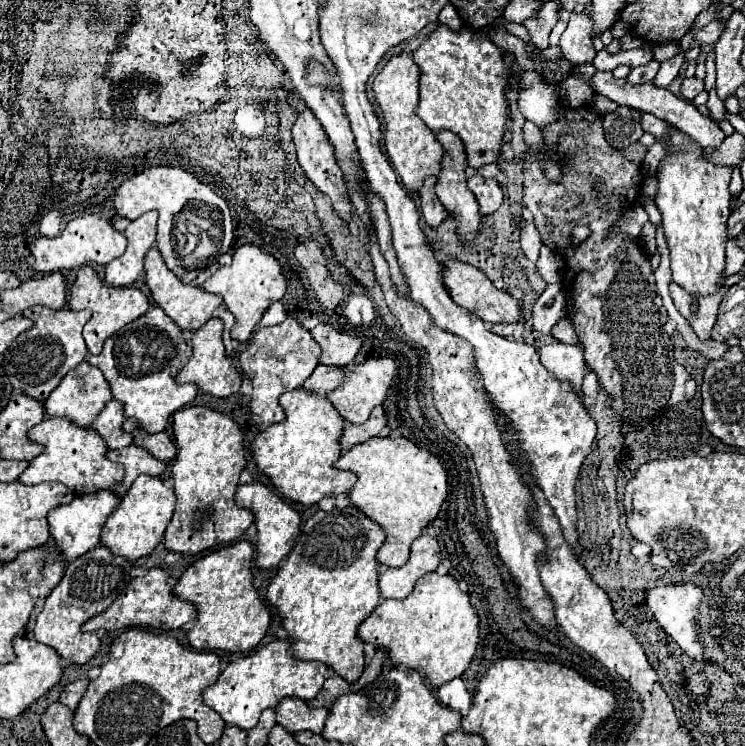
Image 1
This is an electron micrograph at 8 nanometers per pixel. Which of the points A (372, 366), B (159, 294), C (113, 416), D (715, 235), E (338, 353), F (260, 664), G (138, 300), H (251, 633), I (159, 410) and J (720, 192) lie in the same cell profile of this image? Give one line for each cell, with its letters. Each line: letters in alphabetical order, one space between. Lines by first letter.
A
B
C
D J
E
F
G
H
I

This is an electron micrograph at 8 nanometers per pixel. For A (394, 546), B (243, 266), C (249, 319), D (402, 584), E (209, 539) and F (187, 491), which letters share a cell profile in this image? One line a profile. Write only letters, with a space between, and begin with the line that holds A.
A
B C
D
E F

